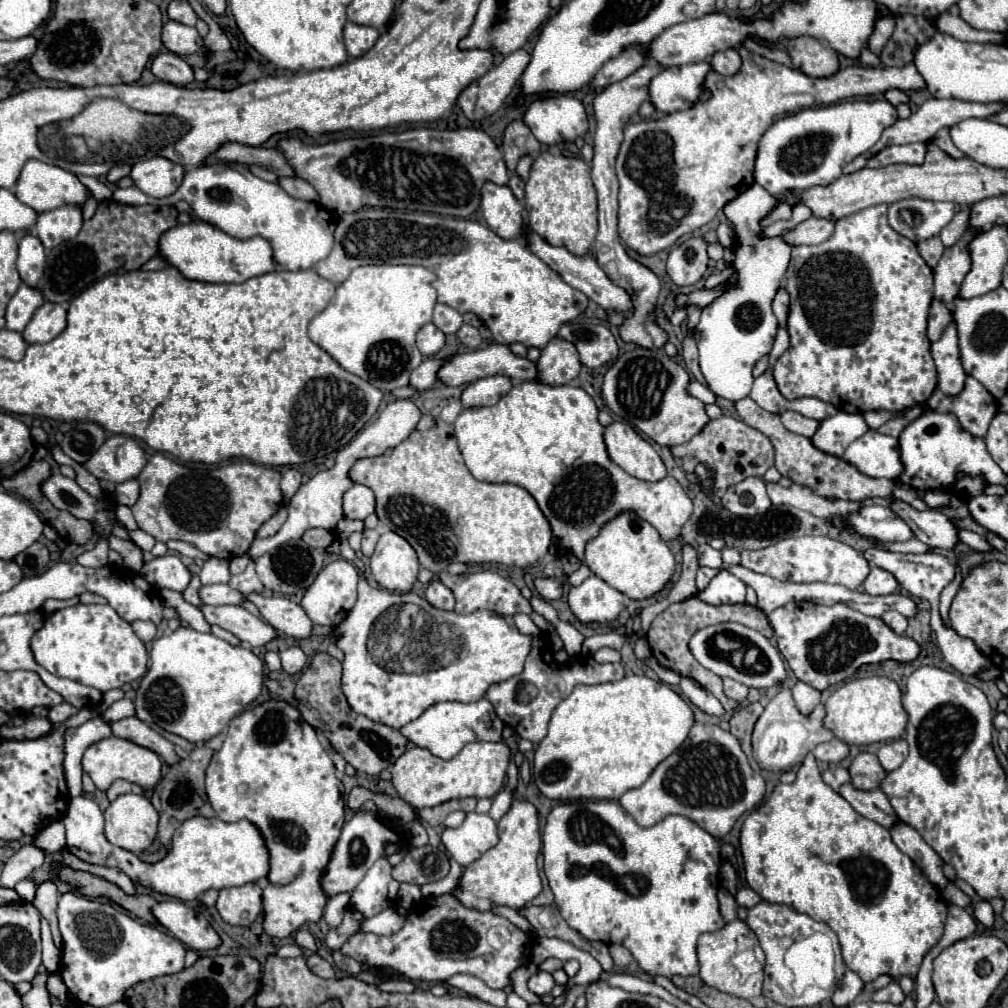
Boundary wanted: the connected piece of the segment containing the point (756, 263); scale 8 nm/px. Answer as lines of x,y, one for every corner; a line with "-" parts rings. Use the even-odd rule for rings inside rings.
753,184
723,208
735,230
735,276
733,280
727,280
735,282
735,286
731,286
731,290
723,290
723,294
715,298
711,306
703,308
701,320
693,334
699,348
699,366
707,386
717,396
731,402
749,396
753,386
753,366
761,356
771,352
777,334
777,318
771,310
771,304
781,286
781,278
787,272
793,248
791,244
783,242
783,236
767,238
763,234
761,220
769,216
777,204
779,200
773,198
763,186

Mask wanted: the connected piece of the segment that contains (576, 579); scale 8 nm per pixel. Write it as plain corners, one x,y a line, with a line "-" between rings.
581,564
569,578
567,578
567,582
571,584
571,586
579,586
585,578
589,578
591,576
591,570
585,566
585,564

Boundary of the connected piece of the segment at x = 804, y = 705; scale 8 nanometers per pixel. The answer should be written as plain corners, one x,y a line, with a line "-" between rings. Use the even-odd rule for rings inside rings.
797,682
791,692
801,714
811,714
811,710
823,702
823,692
815,690
813,686
807,686
805,682

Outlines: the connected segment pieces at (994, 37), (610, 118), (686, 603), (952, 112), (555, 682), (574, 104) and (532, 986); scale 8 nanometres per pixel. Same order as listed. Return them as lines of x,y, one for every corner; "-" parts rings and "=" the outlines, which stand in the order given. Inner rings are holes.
949,12
941,14
935,22
937,30
939,32
945,32
945,34
951,34
953,38
959,38
963,42
993,42
993,44
1001,44
1005,42
1005,36
1003,34
997,34
997,32
985,32
985,30
975,30
971,28
961,16
953,16
=
649,58
647,64
641,66
635,74
627,76
621,82
609,84
593,102
597,130
595,130
595,156
591,162
591,176
593,176
595,190
597,190
598,203
598,232
597,240
593,244
593,252
595,252
597,264
603,268
603,272
611,278
611,282
615,286
627,290
627,294
631,296
631,302
633,302
633,310
629,312
629,316
619,326
619,338
627,344
637,344
637,346
649,348
649,350
663,348
667,338
669,338
667,332
655,322
657,320
655,308
657,308
661,282
649,268
645,268
639,262
635,262
633,258
629,258
621,240
619,240
619,234
617,234
617,190
619,190
619,182
615,176
615,158
617,158
617,152
619,152
619,146
623,140
621,134
623,134
625,124
633,116
633,112
639,110
641,102
649,98
651,78
663,70
665,68
659,66
659,62
=
697,596
693,598
687,598
683,602
677,602
677,604
671,604
667,610
663,610
651,624
649,632
647,632
647,640
649,640
649,646
653,650
653,656
655,660
665,666
665,668
671,668
675,672
679,672
681,676
687,676
687,678
693,678
695,682
699,682
701,686
705,686
705,690
709,690
721,704
727,712
733,712
739,708
739,702
735,700
729,700
725,694
723,694
723,686
721,686
721,678
717,674
713,674
711,670
707,668
701,668
701,664
693,658
691,650
689,650
689,640
691,636
701,630
701,628
707,628
711,624
721,624
721,622
739,622
743,626
749,626
749,628
755,628
759,630
763,636
771,638
773,636
773,628
767,620
767,616
757,608
757,606
749,606
749,604
721,604
721,606
711,606
711,604
705,604
703,600
697,600
=
929,98
929,100
927,100
917,112
913,112
909,118
897,120
893,126
889,126
889,128
881,134
879,142
877,142
871,150
867,150
865,154
857,156
853,162
849,162
849,164
843,168
843,174
851,174
851,172
861,170
861,168
867,164
867,160
869,160
871,156
875,156
877,152
881,152
883,148
887,148
887,146
891,146
891,144
929,142
929,140
933,140
933,136
935,136
941,128
945,128
945,126
955,126
955,122
961,122
961,120
967,120
967,118
987,118
987,116
999,112
999,110
1003,110
1003,104
999,104
999,102
995,102
995,104
977,104
977,102
963,102
963,100
937,100
937,98
=
517,614
513,616
515,626
521,634
531,636
531,652
525,660
525,668
521,674
505,680
505,682
497,682
491,684
489,690
485,692
487,700
493,704
495,712
499,714
499,718
513,726
515,732
531,742
541,742
541,738
547,734
547,722
555,710
555,706
565,700
571,690
579,684
603,684
603,682
617,682
621,680
623,674
623,666
617,664
597,664
591,656
577,656
575,662
567,662
567,664
557,664
551,658
550,644
547,642
547,636
541,628
537,628
533,624
533,620
527,614
=
569,94
535,100
525,112
525,124
543,146
575,142
589,128
583,104
=
537,970
531,978
529,978
529,990
535,992
537,996
543,996
543,994
549,994
551,988
555,986
555,980
549,972
543,972
543,970

